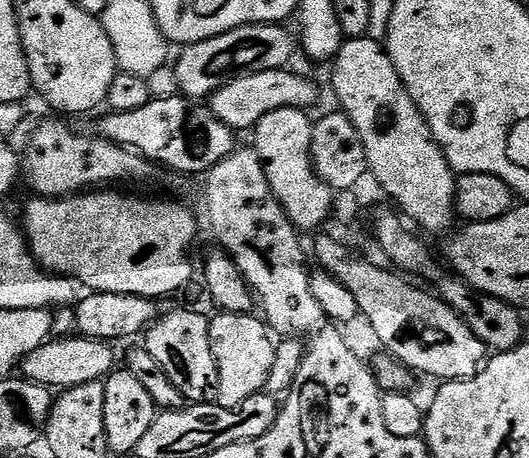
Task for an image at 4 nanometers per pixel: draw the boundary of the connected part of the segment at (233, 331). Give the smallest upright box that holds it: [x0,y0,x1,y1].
[208,311,277,409]

